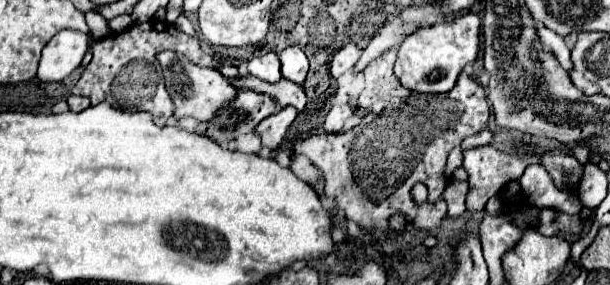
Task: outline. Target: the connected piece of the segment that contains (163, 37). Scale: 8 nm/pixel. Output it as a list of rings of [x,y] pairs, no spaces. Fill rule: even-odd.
[[[148,20],[144,24],[132,24],[128,30],[110,34],[102,40],[90,38],[92,62],[84,68],[80,80],[74,84],[72,94],[88,96],[92,106],[96,106],[100,102],[110,102],[112,108],[124,110],[124,112],[146,110],[154,116],[154,122],[158,126],[164,126],[166,120],[172,116],[172,100],[164,88],[162,68],[156,58],[156,54],[160,54],[164,50],[182,52],[192,64],[202,66],[202,68],[218,70],[222,66],[222,60],[202,52],[198,38],[180,32],[172,24]]]

